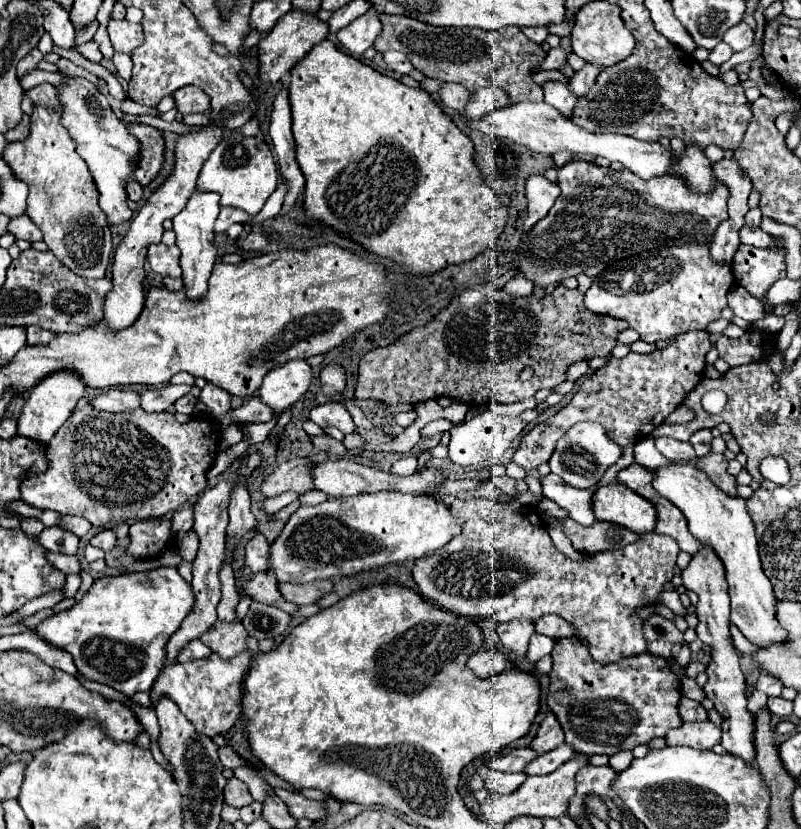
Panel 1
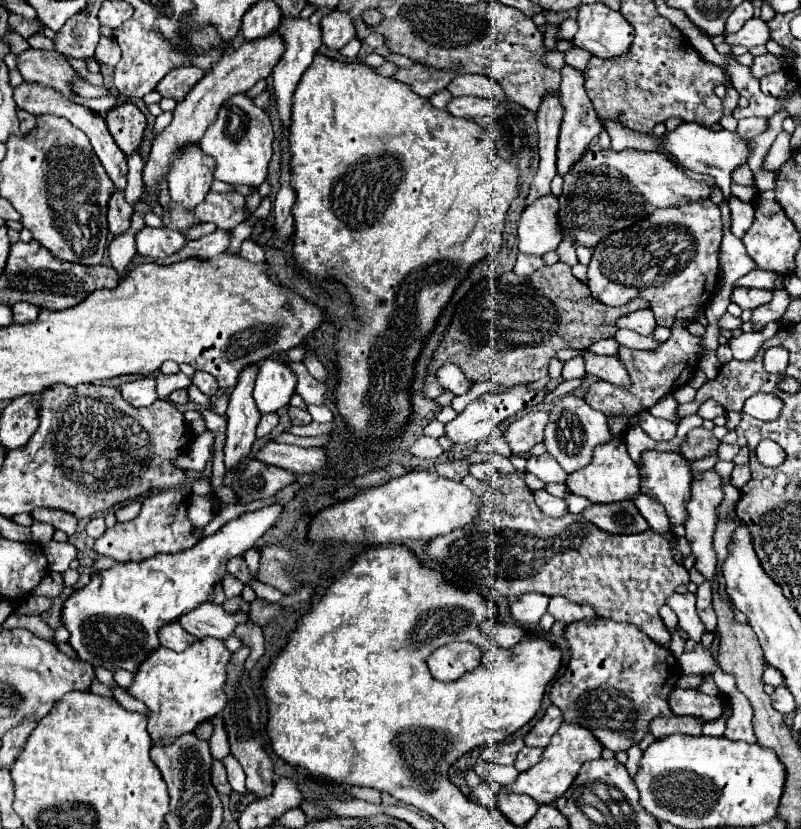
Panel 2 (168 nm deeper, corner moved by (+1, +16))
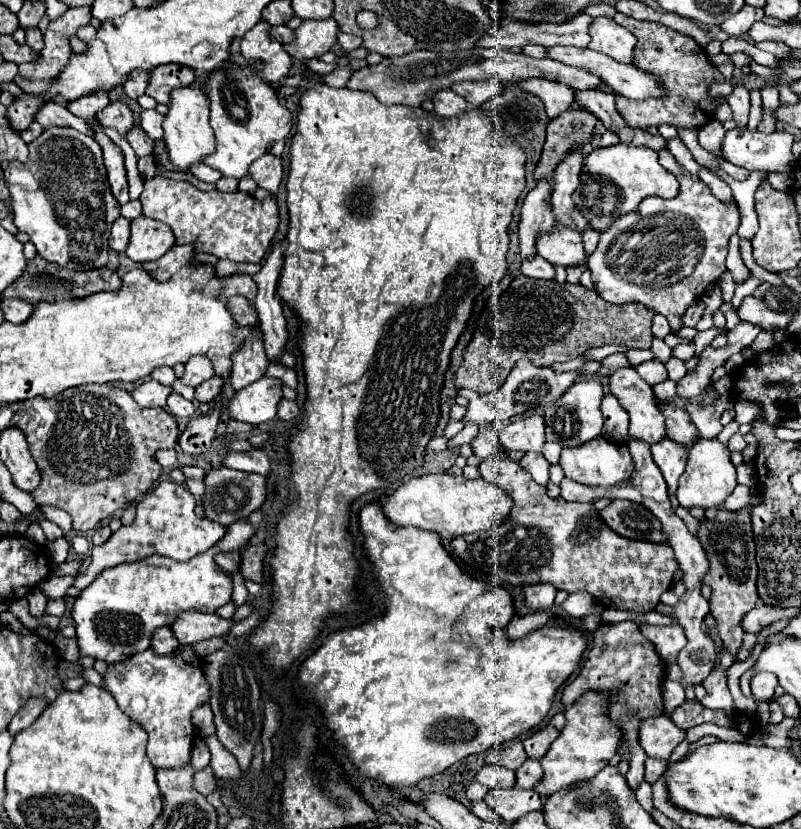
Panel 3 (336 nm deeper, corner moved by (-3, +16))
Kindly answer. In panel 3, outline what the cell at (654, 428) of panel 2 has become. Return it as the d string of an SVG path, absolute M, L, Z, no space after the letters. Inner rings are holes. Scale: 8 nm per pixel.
M634 368L616 370L610 376L610 392L630 414L630 436L648 444L656 444L666 436L664 416L656 406L652 388L638 376Z

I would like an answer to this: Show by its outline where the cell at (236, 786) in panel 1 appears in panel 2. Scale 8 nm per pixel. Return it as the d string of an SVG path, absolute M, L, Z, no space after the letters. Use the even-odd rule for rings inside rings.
M214 760L214 764L212 764L212 784L216 786L218 794L230 794L230 792L232 792L230 784L228 784L226 768L224 768L224 764L218 762L218 760Z

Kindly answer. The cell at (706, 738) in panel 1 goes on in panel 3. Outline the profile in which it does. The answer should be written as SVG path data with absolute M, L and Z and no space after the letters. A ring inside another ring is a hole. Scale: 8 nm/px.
M652 716L640 720L638 742L644 752L652 758L668 760L672 750L686 738L686 732L680 730L668 716Z

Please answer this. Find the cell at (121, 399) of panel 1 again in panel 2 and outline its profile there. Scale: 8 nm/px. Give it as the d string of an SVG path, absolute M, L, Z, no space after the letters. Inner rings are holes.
M144 376L144 378L136 378L132 382L124 382L120 386L122 398L126 402L130 402L132 406L148 406L156 400L156 382L154 376Z

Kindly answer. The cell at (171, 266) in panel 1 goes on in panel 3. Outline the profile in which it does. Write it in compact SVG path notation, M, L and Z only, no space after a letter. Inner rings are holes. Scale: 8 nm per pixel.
M140 216L130 222L130 228L132 236L126 256L134 262L158 260L160 256L164 256L164 252L168 252L168 248L174 246L172 230L162 222Z

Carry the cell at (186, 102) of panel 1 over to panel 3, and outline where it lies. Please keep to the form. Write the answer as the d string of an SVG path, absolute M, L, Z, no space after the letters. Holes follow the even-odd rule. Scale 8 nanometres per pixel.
M180 64L152 68L148 86L146 86L146 94L152 96L158 104L168 104L170 92L174 88L190 86L194 84L194 80L196 80L196 72L192 72L190 68L180 68Z

